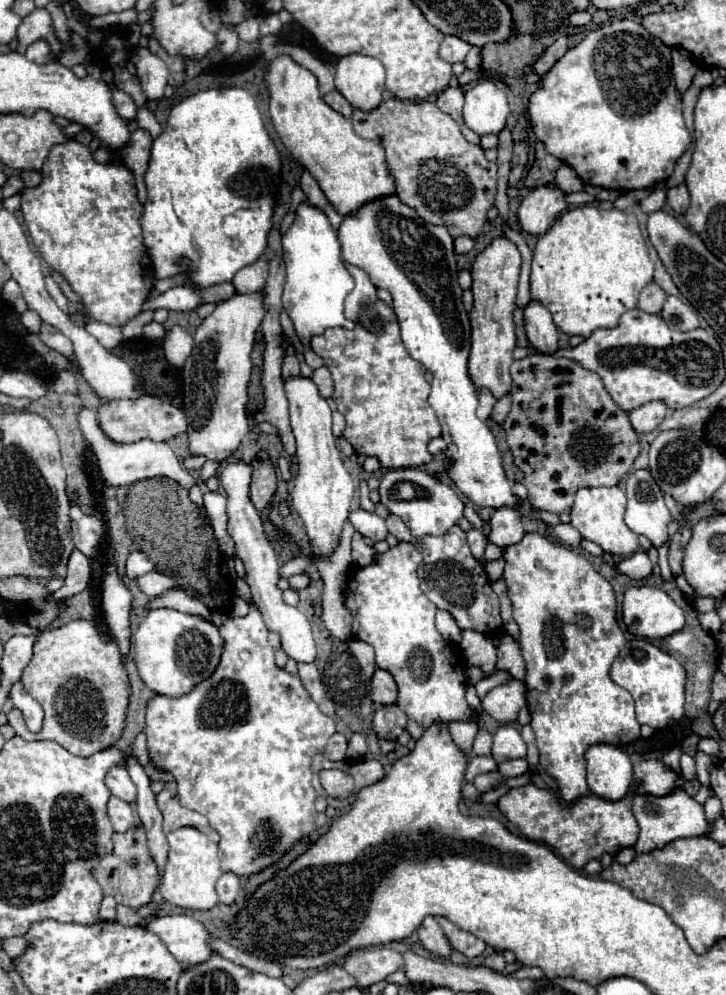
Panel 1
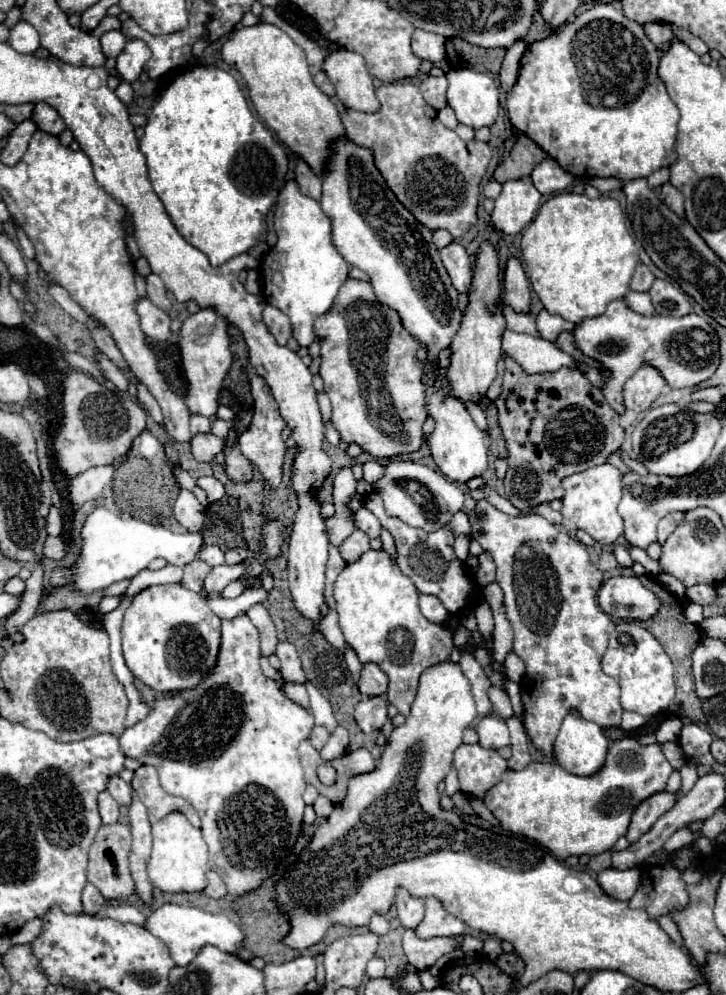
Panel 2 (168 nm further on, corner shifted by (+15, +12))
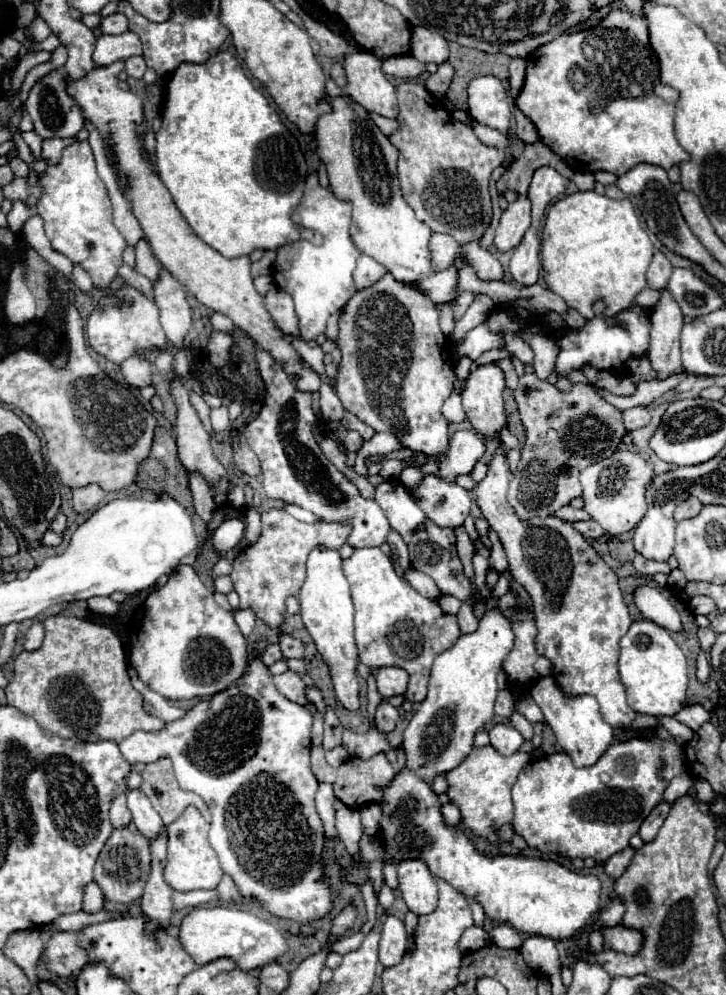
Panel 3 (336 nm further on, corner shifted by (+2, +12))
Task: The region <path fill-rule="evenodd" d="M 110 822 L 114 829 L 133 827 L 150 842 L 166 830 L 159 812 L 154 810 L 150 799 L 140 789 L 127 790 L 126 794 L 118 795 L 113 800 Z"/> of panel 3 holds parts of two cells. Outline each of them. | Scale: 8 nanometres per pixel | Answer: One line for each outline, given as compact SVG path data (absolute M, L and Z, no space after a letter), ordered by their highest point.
M140 789L127 790L126 798L128 809L132 814L133 829L139 831L150 842L166 830L165 822L161 820L159 812L154 810L150 799Z
M126 794L118 795L110 808L110 822L114 829L131 827L132 814L127 806Z

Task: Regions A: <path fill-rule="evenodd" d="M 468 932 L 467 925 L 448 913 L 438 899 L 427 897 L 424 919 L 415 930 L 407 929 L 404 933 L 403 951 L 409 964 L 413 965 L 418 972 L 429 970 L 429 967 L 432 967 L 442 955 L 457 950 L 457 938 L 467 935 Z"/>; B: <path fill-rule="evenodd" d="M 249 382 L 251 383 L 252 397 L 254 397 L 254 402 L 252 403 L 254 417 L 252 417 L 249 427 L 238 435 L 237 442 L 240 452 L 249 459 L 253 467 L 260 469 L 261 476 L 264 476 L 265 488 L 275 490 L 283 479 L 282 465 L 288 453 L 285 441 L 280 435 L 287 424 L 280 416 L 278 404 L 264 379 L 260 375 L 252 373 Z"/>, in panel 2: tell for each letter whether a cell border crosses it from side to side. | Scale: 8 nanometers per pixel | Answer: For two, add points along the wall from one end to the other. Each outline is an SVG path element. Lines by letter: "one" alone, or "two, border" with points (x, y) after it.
A: two, border (415, 930), (414, 932), (421, 938), (456, 938)
B: one

